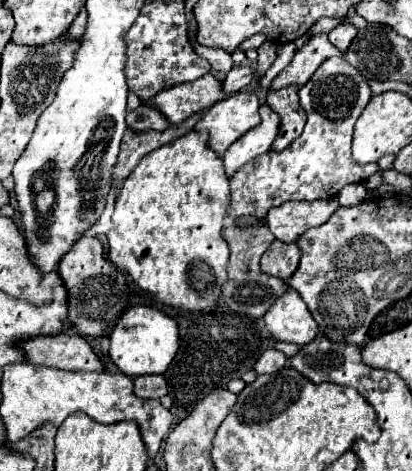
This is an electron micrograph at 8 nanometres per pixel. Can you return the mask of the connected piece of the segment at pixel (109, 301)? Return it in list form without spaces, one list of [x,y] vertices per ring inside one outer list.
[[[91,235],[81,237],[73,245],[73,249],[63,257],[59,265],[59,277],[67,289],[67,321],[61,331],[69,333],[71,329],[75,329],[77,335],[83,335],[83,337],[109,335],[121,311],[129,307],[127,303],[129,287],[127,287],[125,269],[115,267],[105,257],[101,241]]]

